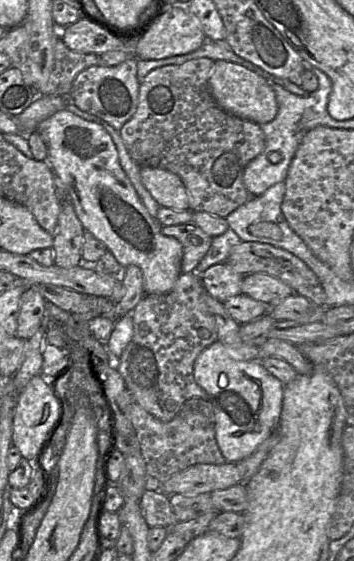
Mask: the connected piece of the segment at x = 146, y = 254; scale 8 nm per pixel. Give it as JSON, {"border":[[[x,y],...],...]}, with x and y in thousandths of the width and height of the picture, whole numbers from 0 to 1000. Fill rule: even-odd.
{"border":[[[186,191],[119,214],[99,232],[133,260],[136,291],[158,314],[164,330],[206,364],[240,412],[291,431],[347,476],[381,472],[398,480],[410,524],[477,520],[511,488],[514,437],[500,426],[460,419],[458,401],[418,380],[336,291],[331,266],[311,239],[282,221],[223,209]]]}

